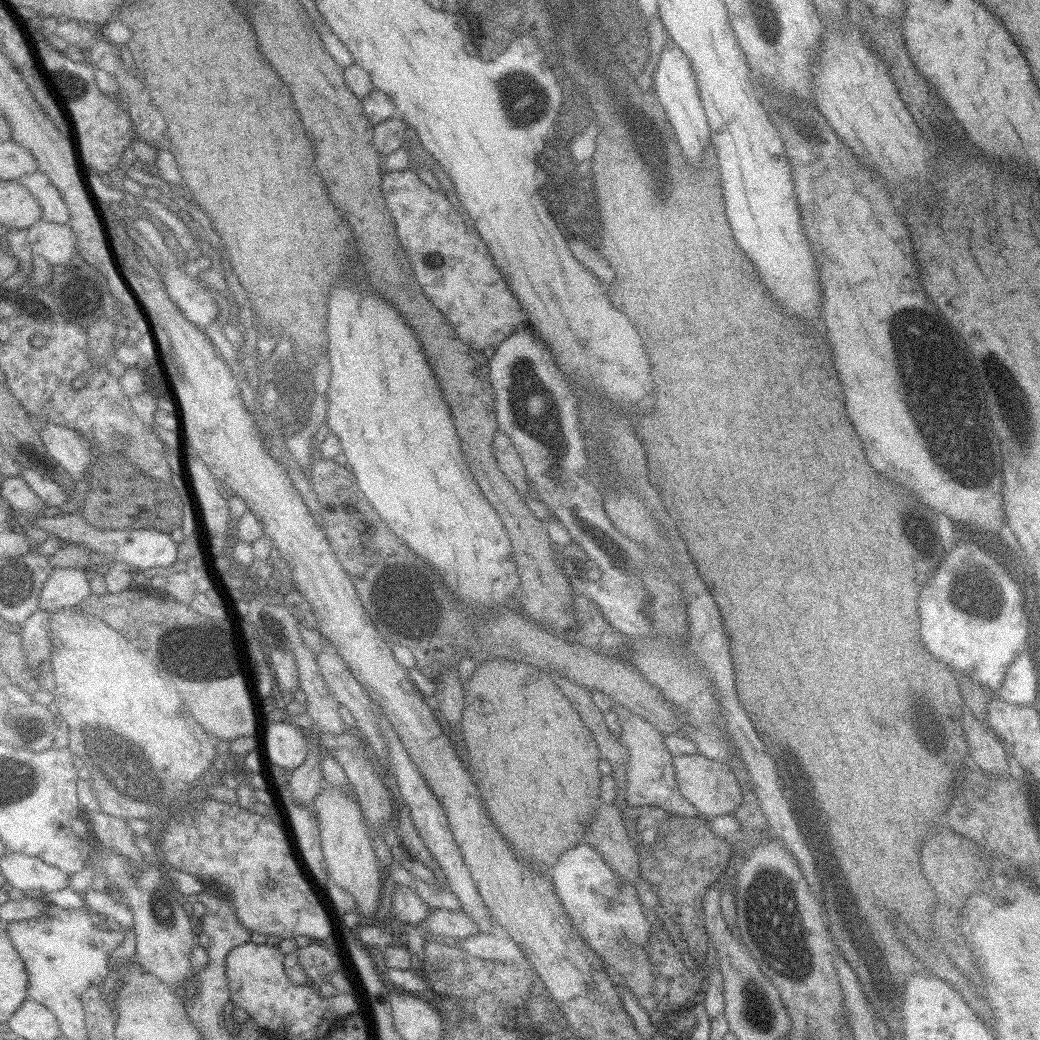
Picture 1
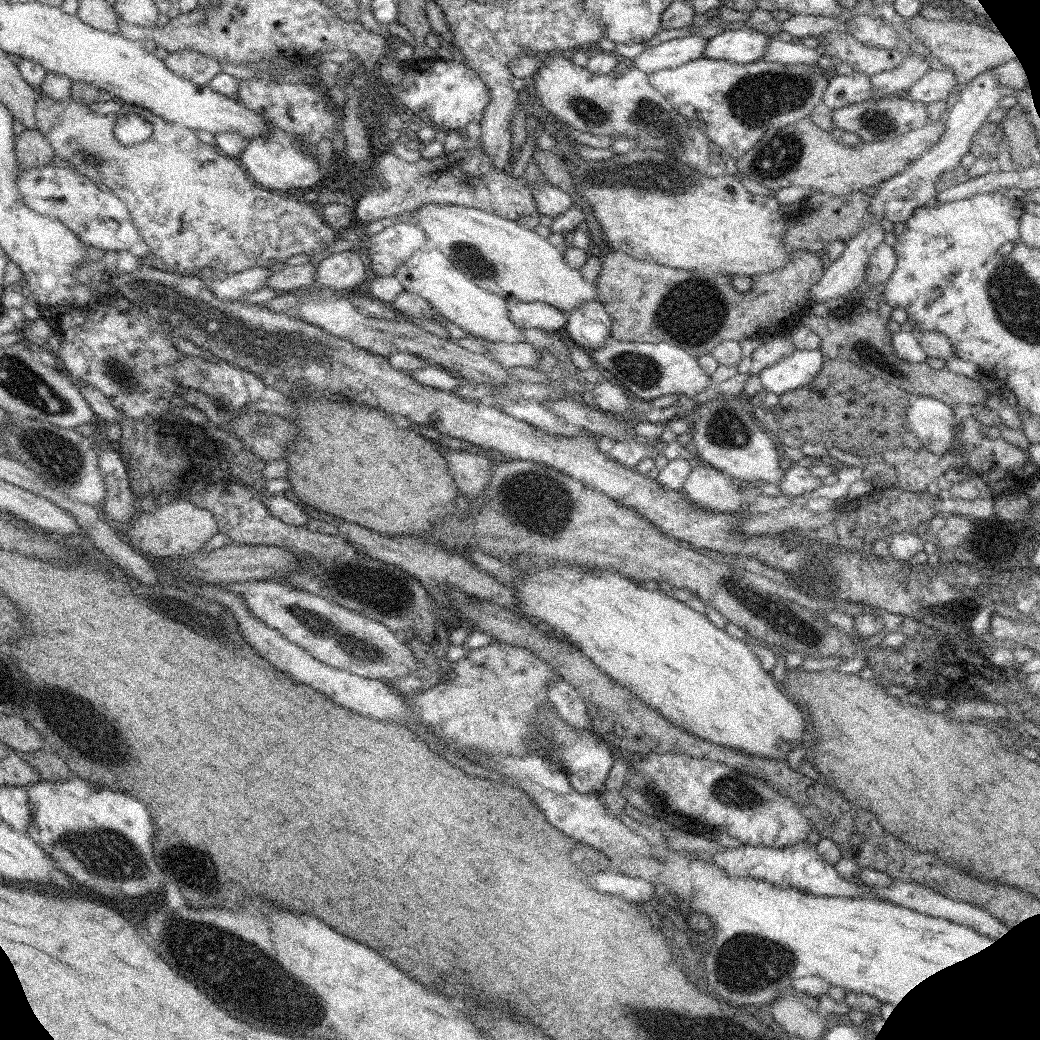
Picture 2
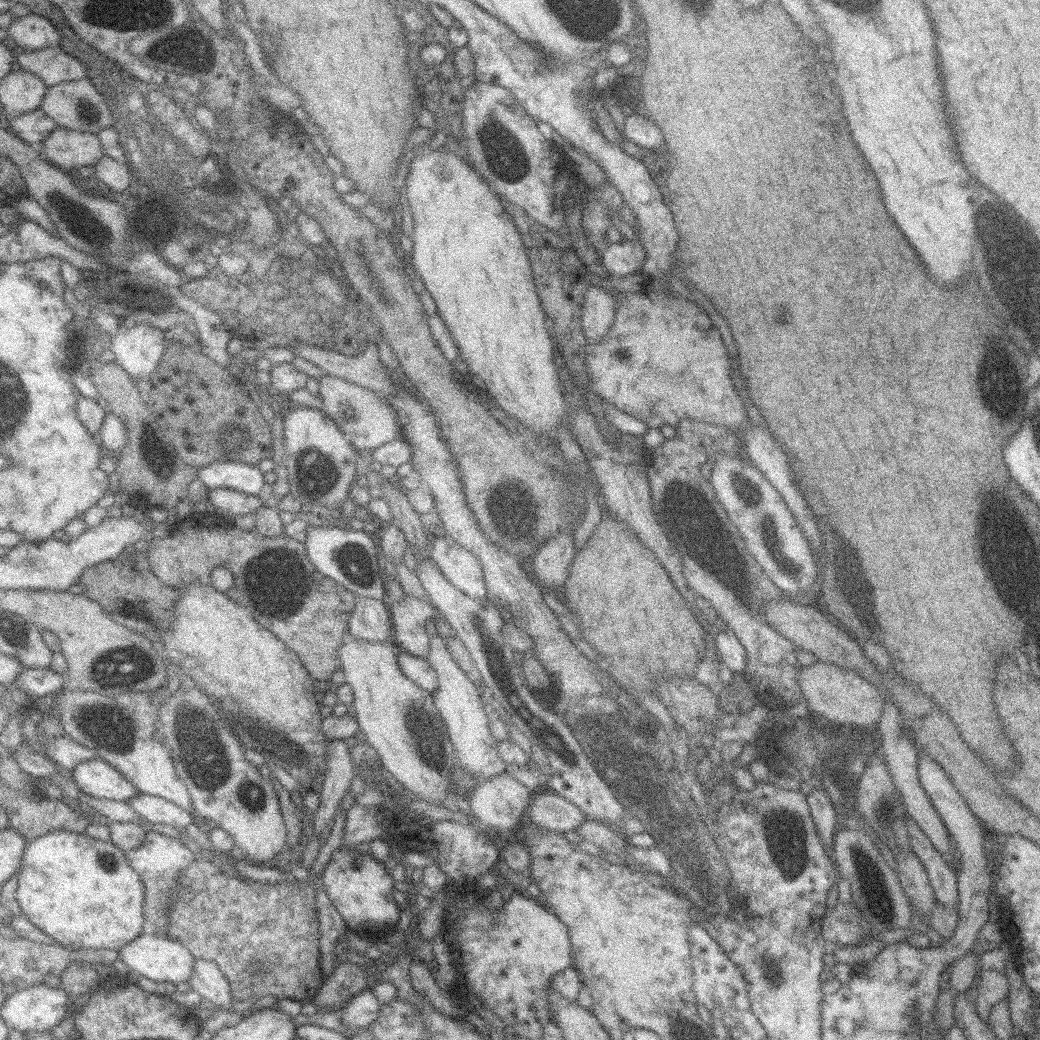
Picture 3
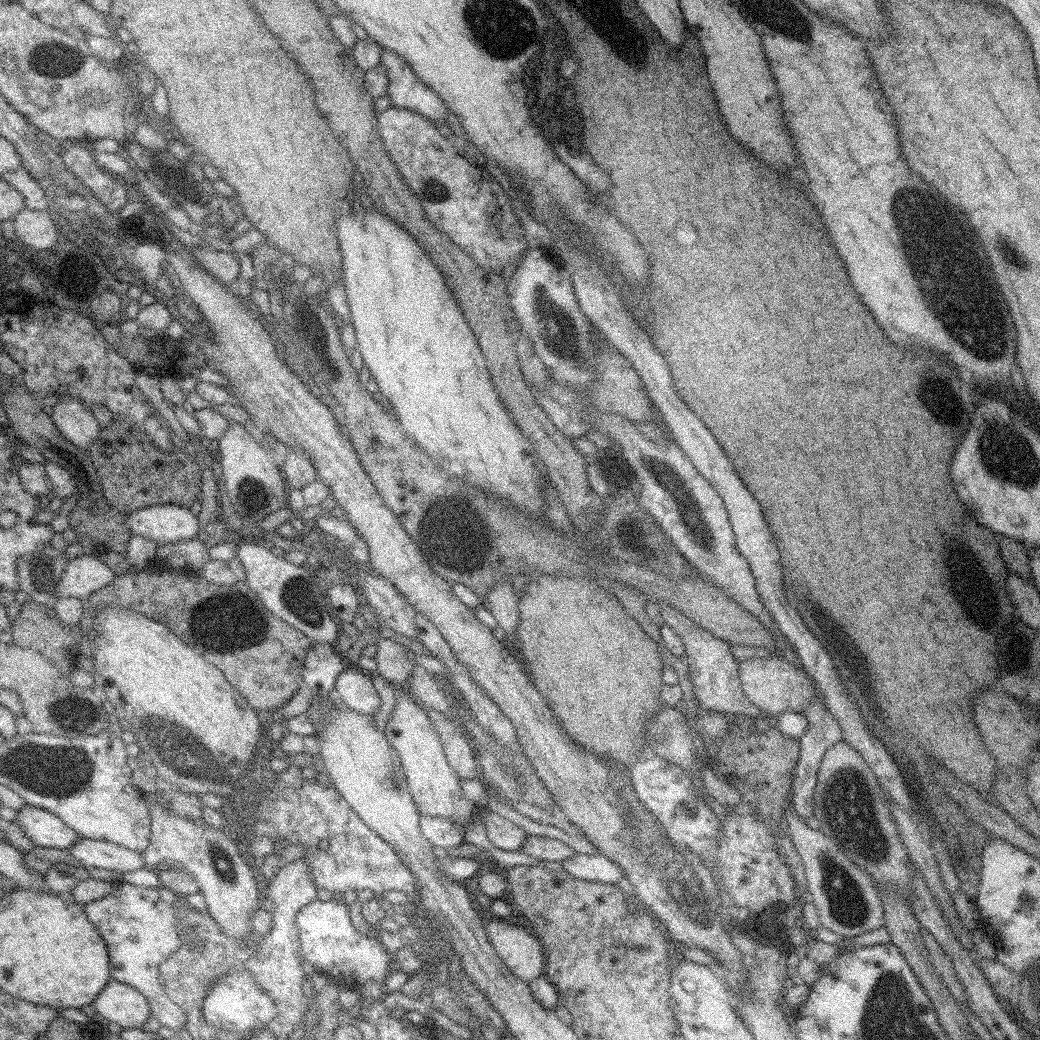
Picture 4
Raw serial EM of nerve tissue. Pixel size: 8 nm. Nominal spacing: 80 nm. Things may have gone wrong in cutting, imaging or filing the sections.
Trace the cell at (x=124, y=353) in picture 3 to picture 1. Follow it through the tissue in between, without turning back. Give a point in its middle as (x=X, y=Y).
(x=69, y=450)

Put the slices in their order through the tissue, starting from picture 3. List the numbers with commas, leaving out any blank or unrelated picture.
3, 2, 4, 1

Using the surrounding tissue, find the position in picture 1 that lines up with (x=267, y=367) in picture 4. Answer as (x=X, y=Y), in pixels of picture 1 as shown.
(x=236, y=415)

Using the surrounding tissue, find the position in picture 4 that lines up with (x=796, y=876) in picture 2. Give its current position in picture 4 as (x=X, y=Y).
(x=416, y=80)

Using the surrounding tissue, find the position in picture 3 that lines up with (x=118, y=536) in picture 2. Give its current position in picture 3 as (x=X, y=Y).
(x=880, y=714)

